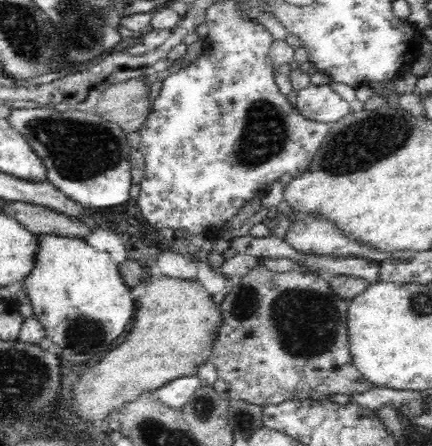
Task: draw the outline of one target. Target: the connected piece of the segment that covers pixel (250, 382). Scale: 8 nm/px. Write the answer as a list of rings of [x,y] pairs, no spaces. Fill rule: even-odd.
[[[257,264],[253,267],[240,282],[241,289],[232,289],[228,297],[224,299],[221,307],[222,326],[219,335],[216,337],[209,360],[217,367],[217,382],[213,386],[222,399],[244,400],[264,407],[266,404],[280,404],[287,399],[330,399],[332,394],[352,395],[357,392],[368,391],[374,385],[370,384],[353,364],[352,355],[349,354],[348,343],[346,342],[346,316],[348,315],[348,300],[338,297],[328,282],[328,278],[312,271],[292,270],[287,272],[272,271],[271,268]]]

